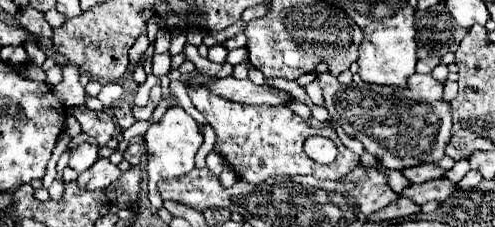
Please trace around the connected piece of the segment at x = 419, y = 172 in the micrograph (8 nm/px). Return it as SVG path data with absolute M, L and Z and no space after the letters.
M423 163L423 165L415 165L415 167L409 167L403 171L403 175L411 181L411 183L423 183L423 181L429 181L429 179L439 179L445 175L445 171L435 165L435 163Z

